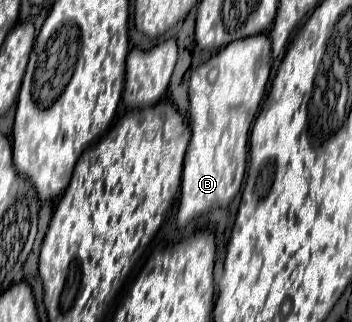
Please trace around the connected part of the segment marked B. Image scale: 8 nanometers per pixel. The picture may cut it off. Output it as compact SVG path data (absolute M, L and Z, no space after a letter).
M265 34L237 39L191 73L189 127L191 141L185 155L177 225L183 229L191 219L213 205L227 207L239 193L247 167L247 141L251 123L265 95L271 71L271 41Z

